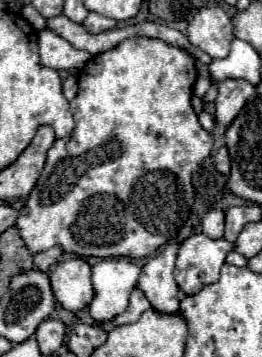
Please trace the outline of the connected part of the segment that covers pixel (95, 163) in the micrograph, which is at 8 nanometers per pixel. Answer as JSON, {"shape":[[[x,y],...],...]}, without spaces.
{"shape":[[[126,38],[116,48],[88,60],[78,74],[78,94],[70,102],[76,126],[68,138],[56,140],[48,150],[42,176],[16,222],[32,254],[62,244],[74,254],[146,258],[176,238],[194,202],[192,172],[212,150],[212,136],[198,124],[190,104],[196,78],[194,60],[158,38]]]}

